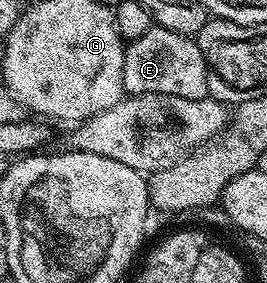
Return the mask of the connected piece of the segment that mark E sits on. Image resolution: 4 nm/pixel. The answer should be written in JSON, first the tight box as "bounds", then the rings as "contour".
{"bounds":[123,25,209,99],"contour":[[[154,25],[147,33],[143,33],[143,37],[132,40],[125,48],[123,81],[125,91],[131,95],[167,93],[175,97],[203,99],[209,95],[208,72],[196,38],[180,35],[171,29]]]}

